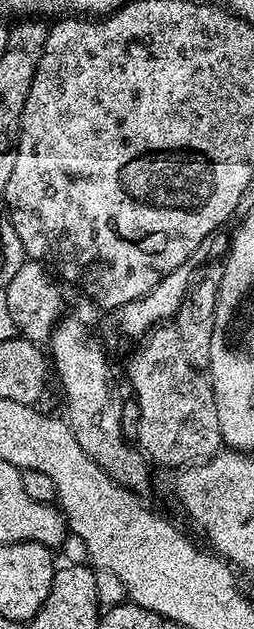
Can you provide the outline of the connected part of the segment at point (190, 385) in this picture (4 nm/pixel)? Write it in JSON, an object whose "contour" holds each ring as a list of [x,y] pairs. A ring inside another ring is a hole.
{"contour":[[[157,328],[143,338],[141,345],[144,346],[128,361],[128,381],[140,408],[135,438],[139,448],[155,464],[157,461],[169,465],[172,471],[207,461],[221,452],[218,407],[214,403],[211,380],[190,363],[175,328]]]}

